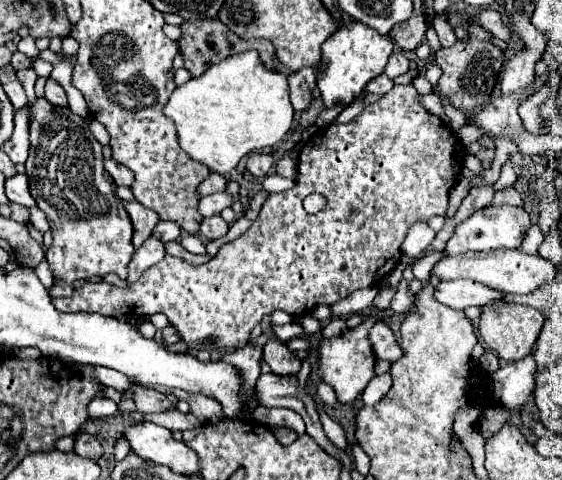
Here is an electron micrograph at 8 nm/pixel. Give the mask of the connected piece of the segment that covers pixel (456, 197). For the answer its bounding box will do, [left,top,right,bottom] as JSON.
[446,178,470,218]

